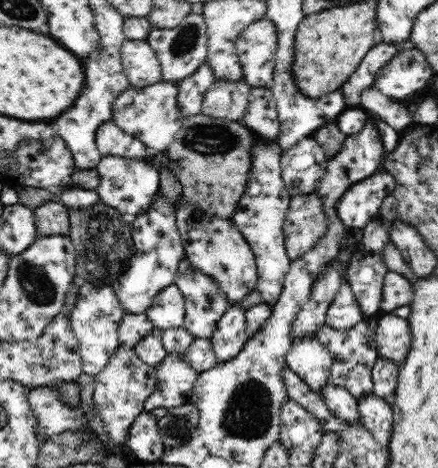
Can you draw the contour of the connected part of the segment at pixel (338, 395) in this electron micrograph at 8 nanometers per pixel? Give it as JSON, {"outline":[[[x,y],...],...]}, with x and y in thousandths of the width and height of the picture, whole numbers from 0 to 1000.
{"outline":[[[749,816],[728,840],[758,885],[785,906],[824,906],[817,857],[788,829]]]}

